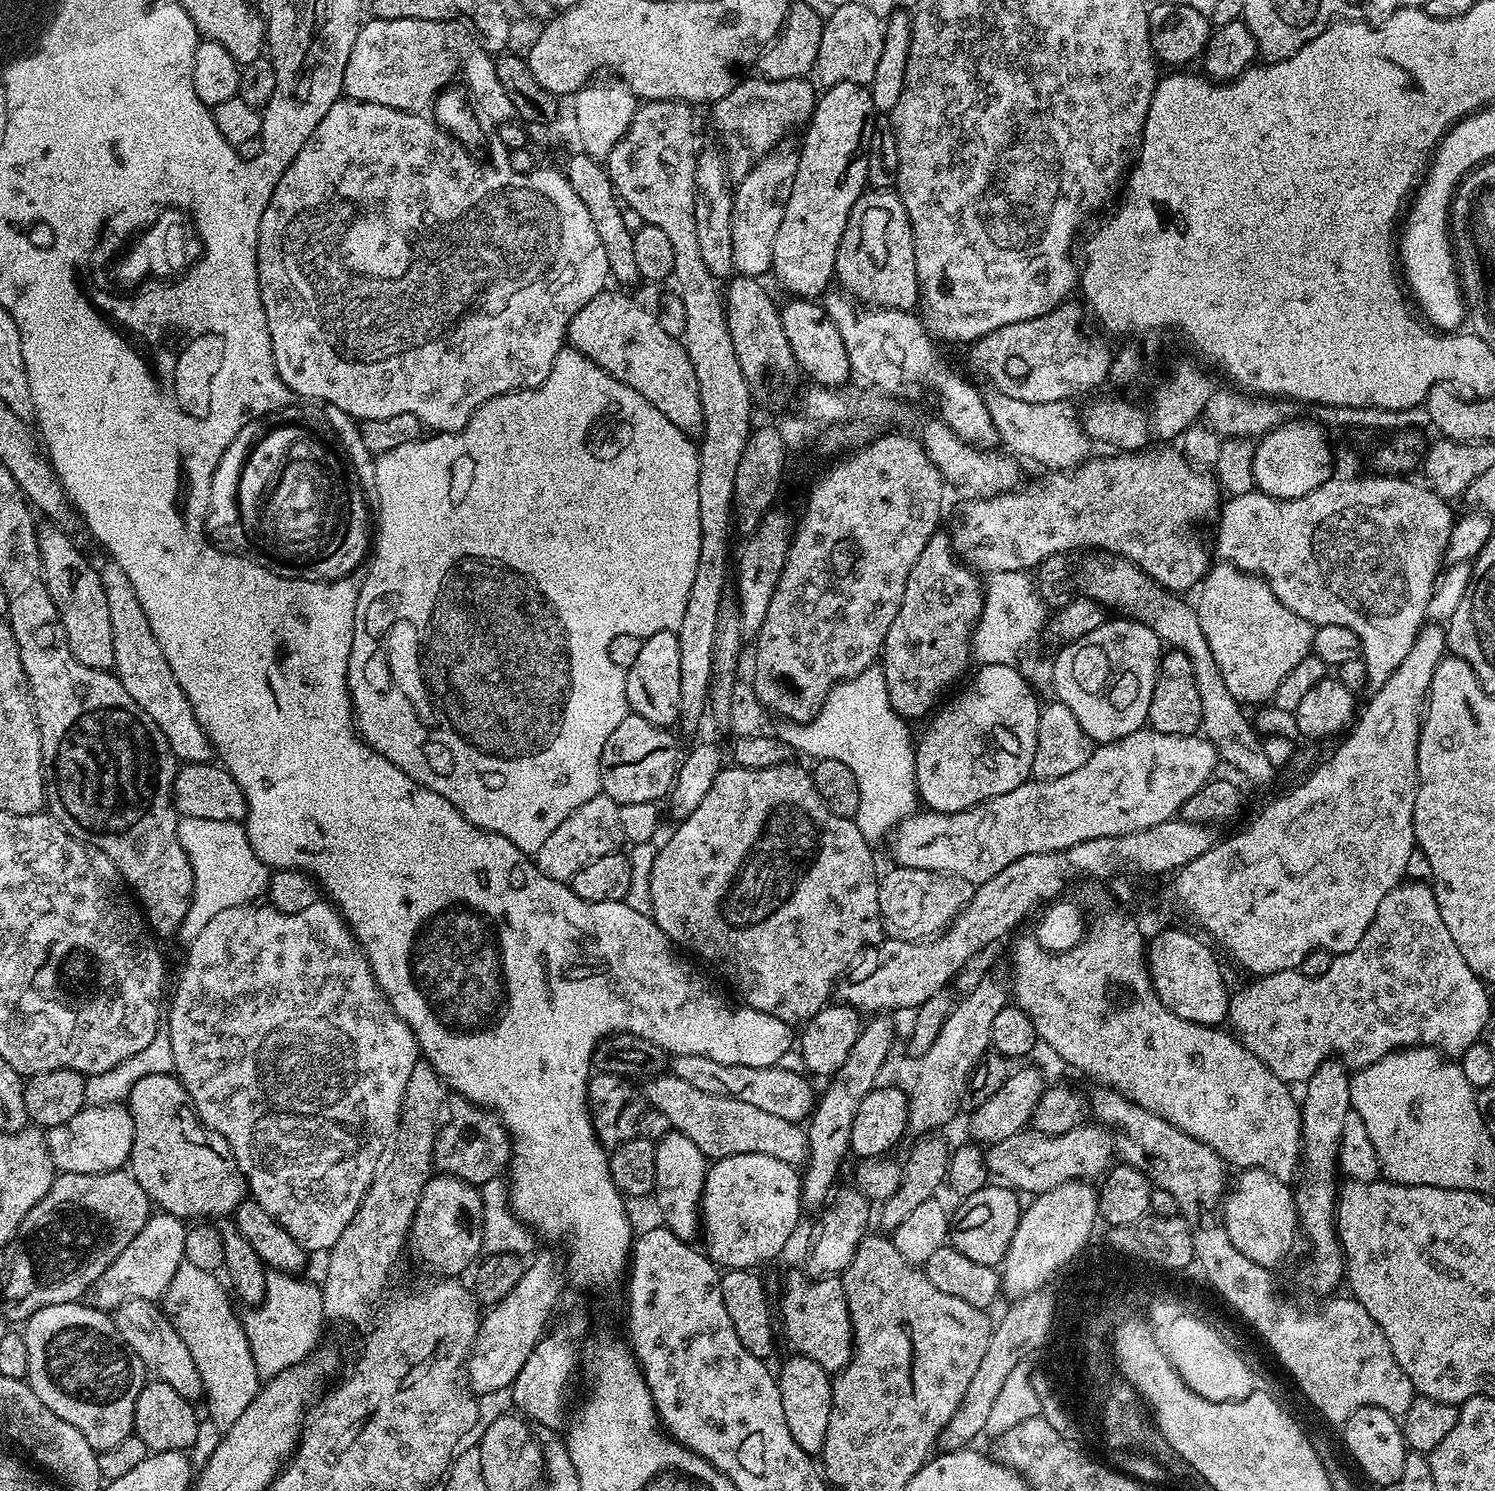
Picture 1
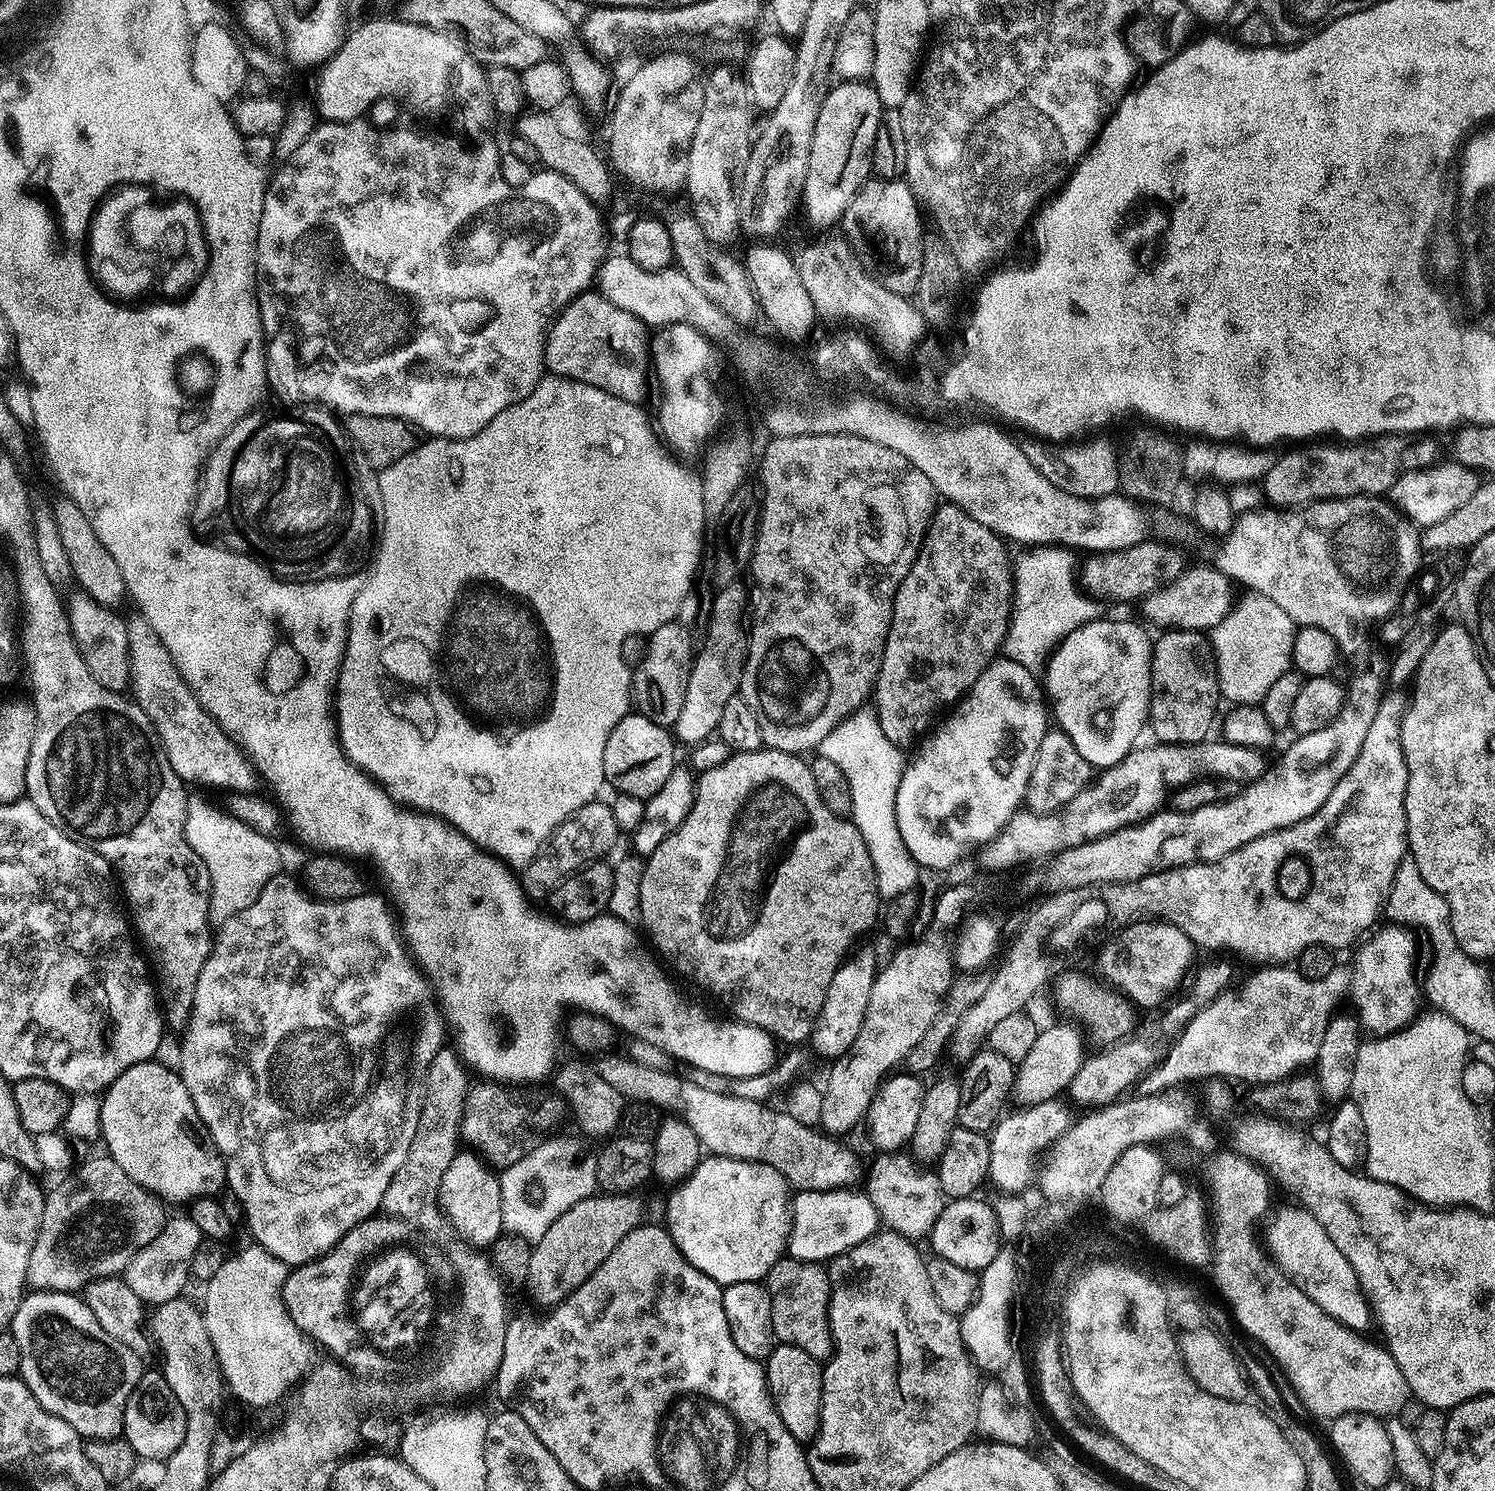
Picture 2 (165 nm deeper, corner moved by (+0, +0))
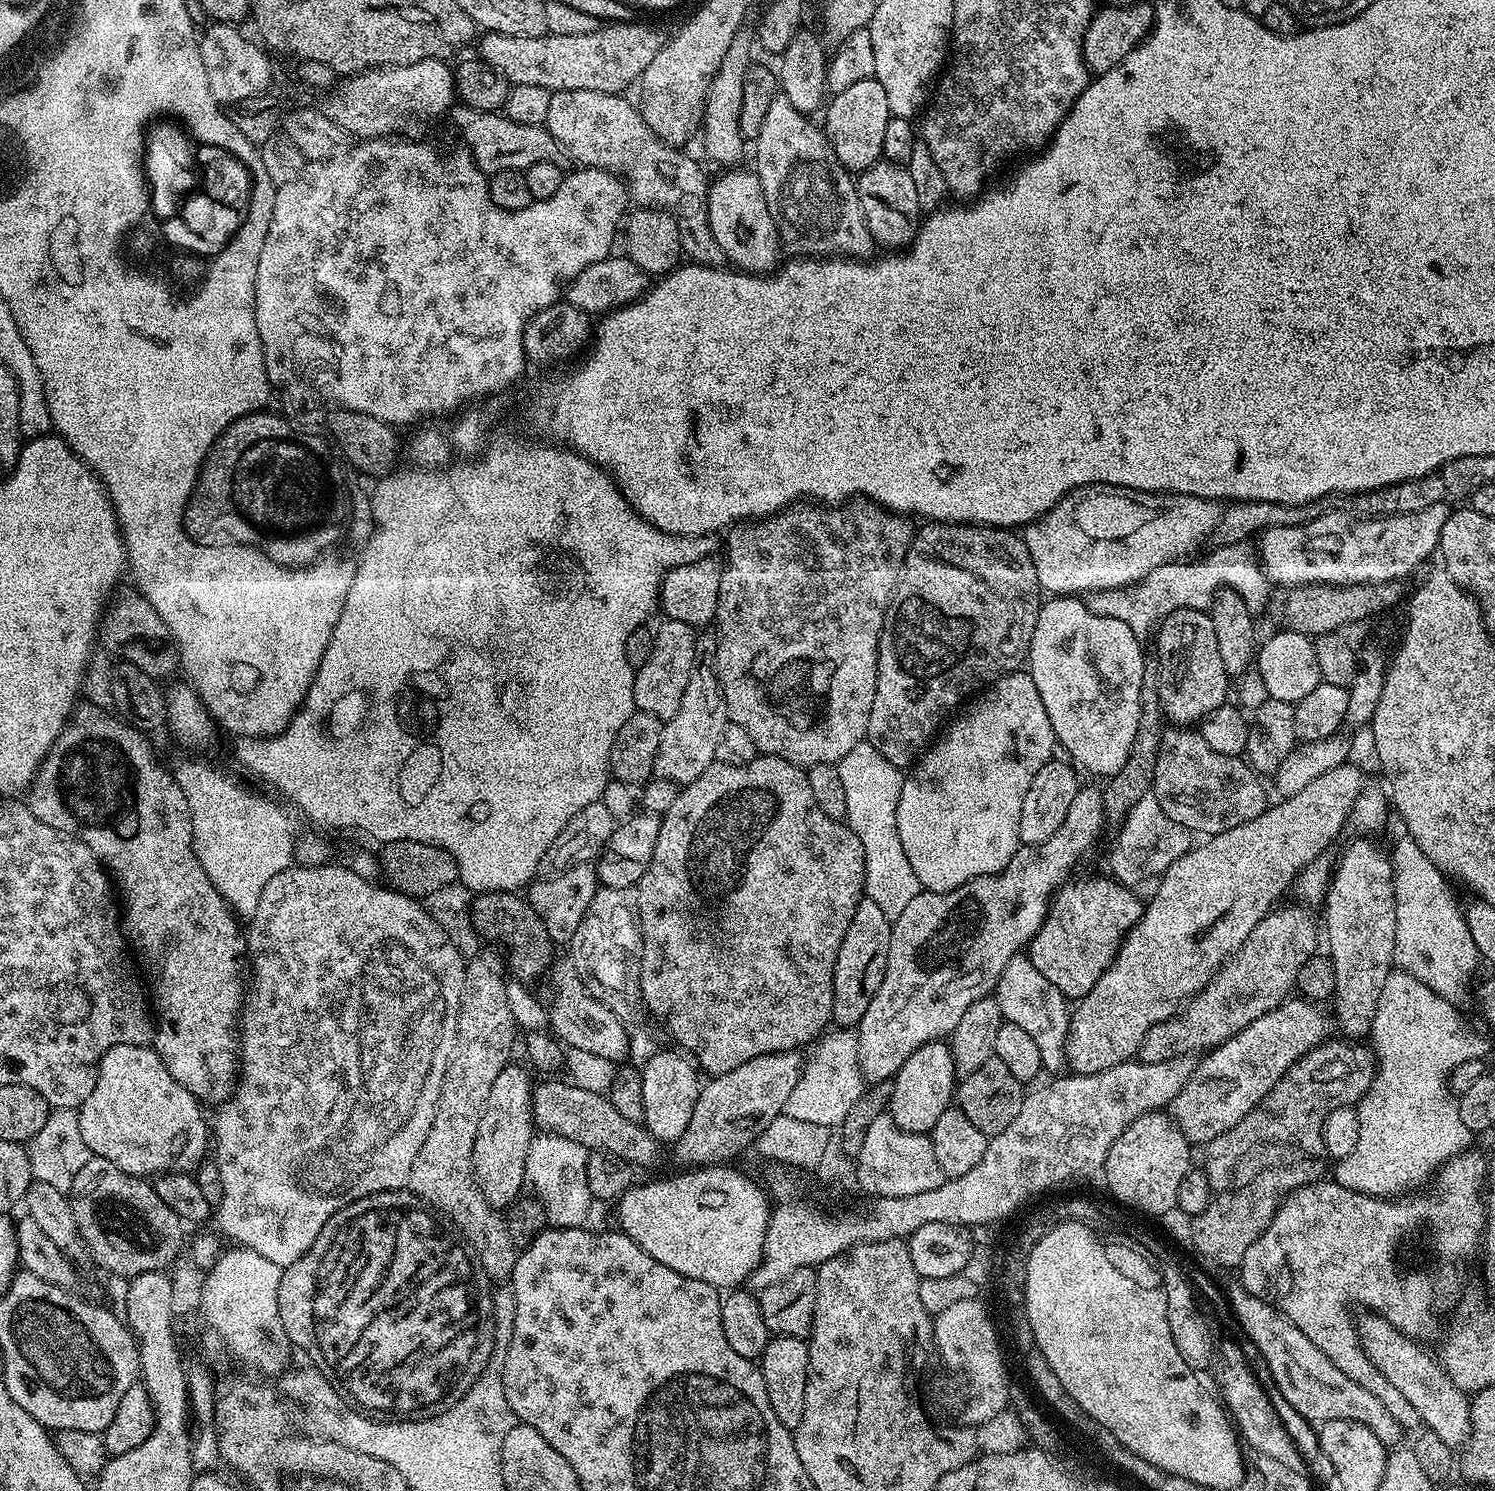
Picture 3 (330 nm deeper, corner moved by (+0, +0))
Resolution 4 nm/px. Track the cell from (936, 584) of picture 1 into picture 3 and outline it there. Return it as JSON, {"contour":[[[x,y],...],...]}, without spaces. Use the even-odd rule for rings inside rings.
{"contour":[[[921,523],[915,529],[912,544],[908,547],[908,553],[904,559],[904,566],[900,569],[900,581],[896,584],[892,601],[888,603],[888,612],[884,615],[884,628],[880,632],[880,657],[876,663],[874,706],[870,710],[867,743],[872,744],[874,750],[878,750],[878,754],[882,754],[882,758],[886,758],[886,762],[890,762],[895,768],[904,770],[915,765],[921,753],[929,747],[933,737],[941,731],[942,725],[945,723],[944,715],[959,700],[965,699],[964,701],[967,701],[977,690],[991,685],[999,680],[1001,676],[1008,675],[1009,672],[1017,671],[1027,661],[1041,603],[1042,589],[1038,582],[1038,570],[1034,570],[1030,550],[1015,531],[1007,528],[989,528],[979,524]]]}

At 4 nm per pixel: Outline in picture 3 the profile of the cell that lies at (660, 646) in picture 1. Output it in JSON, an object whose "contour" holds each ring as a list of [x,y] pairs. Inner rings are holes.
{"contour":[[[661,619],[660,625],[654,628],[654,646],[650,650],[650,658],[641,668],[635,669],[634,672],[634,702],[637,709],[661,722],[674,718],[682,706],[682,694],[686,694],[686,686],[690,682],[692,673],[696,671],[698,663],[698,636],[697,633],[686,622],[677,620]]]}

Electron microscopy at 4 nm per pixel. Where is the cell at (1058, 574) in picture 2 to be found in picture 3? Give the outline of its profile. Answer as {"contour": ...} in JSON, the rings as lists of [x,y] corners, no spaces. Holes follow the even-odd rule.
{"contour":[[[1243,543],[1219,545],[1213,547],[1209,556],[1201,560],[1189,559],[1187,562],[1163,564],[1157,568],[1142,583],[1131,591],[1123,588],[1111,588],[1105,592],[1093,592],[1087,597],[1086,606],[1094,614],[1102,614],[1106,618],[1118,618],[1118,622],[1126,622],[1136,637],[1144,642],[1153,635],[1160,621],[1166,619],[1174,610],[1179,608],[1211,609],[1212,600],[1217,592],[1225,589],[1242,598],[1252,614],[1258,614],[1269,607],[1270,585],[1264,577],[1260,561]],[[1189,563],[1189,564],[1188,564]],[[1269,591],[1269,592],[1268,592]],[[1132,592],[1132,593],[1131,593]]]}

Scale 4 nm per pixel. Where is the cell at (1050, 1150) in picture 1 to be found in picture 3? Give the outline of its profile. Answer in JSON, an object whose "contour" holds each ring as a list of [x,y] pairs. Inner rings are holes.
{"contour":[[[1289,998],[1274,1010],[1262,1014],[1262,1018],[1250,1022],[1250,1026],[1229,1038],[1225,1044],[1211,1049],[1203,1057],[1205,1060],[1201,1059],[1197,1063],[1194,1074],[1190,1074],[1186,1086],[1182,1086],[1170,1105],[1170,1115],[1184,1137],[1193,1145],[1206,1146],[1211,1140],[1218,1138],[1218,1134],[1230,1130],[1230,1126],[1238,1126],[1238,1122],[1242,1122],[1246,1114],[1254,1111],[1267,1098],[1270,1090],[1274,1090],[1274,1086],[1284,1077],[1286,1070],[1290,1070],[1290,1066],[1297,1064],[1310,1050],[1329,1039],[1328,1031],[1334,1028],[1334,1024],[1329,1013],[1327,1016],[1320,1008],[1323,1007],[1317,1006],[1311,1000]]]}

